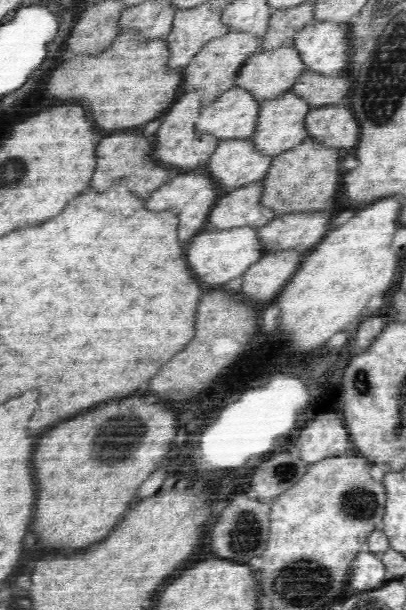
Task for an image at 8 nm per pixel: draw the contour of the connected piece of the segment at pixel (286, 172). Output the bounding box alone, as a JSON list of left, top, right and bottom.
[259,137,341,217]

